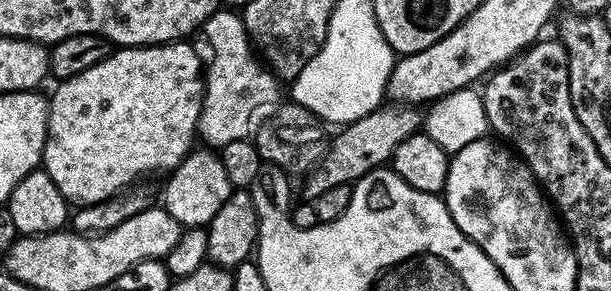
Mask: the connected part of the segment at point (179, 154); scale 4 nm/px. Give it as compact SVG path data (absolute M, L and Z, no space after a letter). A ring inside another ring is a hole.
M191 42L162 43L155 47L121 47L113 50L102 61L98 61L98 65L90 65L90 69L57 82L55 86L56 92L48 99L48 140L44 142L42 170L51 177L54 185L58 185L62 197L68 200L69 204L76 207L89 207L119 195L121 191L133 186L139 180L136 179L139 175L148 175L151 171L170 173L184 160L189 153L189 148L193 146L192 135L194 139L198 131L200 110L204 104L204 77L200 54Z

